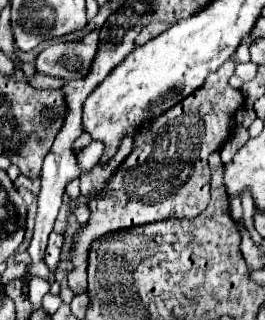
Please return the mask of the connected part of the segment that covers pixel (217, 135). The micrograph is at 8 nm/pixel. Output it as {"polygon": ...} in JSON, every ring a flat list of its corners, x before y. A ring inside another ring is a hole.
{"polygon":[[228,60,220,70,212,72,200,90,194,90,188,98,180,100,148,126,140,126,134,134,134,148,122,166,110,176,96,196,88,200,90,220,80,226,74,234,74,246,70,250,72,270,68,272,68,286,74,294,86,292,86,268,88,250,96,238,132,228,148,222,168,218,194,218,210,200,210,168,208,156,222,148,228,140,232,126,230,116,236,114,244,104,244,94,228,84,236,64]]}

